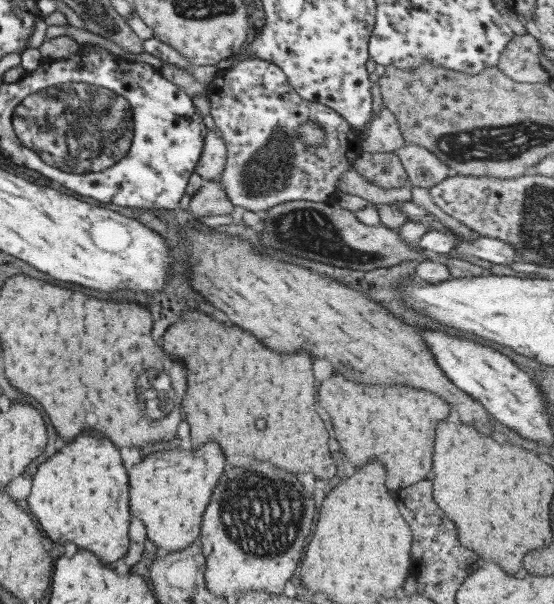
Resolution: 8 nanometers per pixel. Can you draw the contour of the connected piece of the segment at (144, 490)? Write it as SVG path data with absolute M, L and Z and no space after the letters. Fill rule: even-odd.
M216 442L204 444L196 452L166 450L156 452L130 470L130 512L138 516L148 530L148 538L160 548L172 552L198 542L204 510L212 490L224 472L224 456Z

